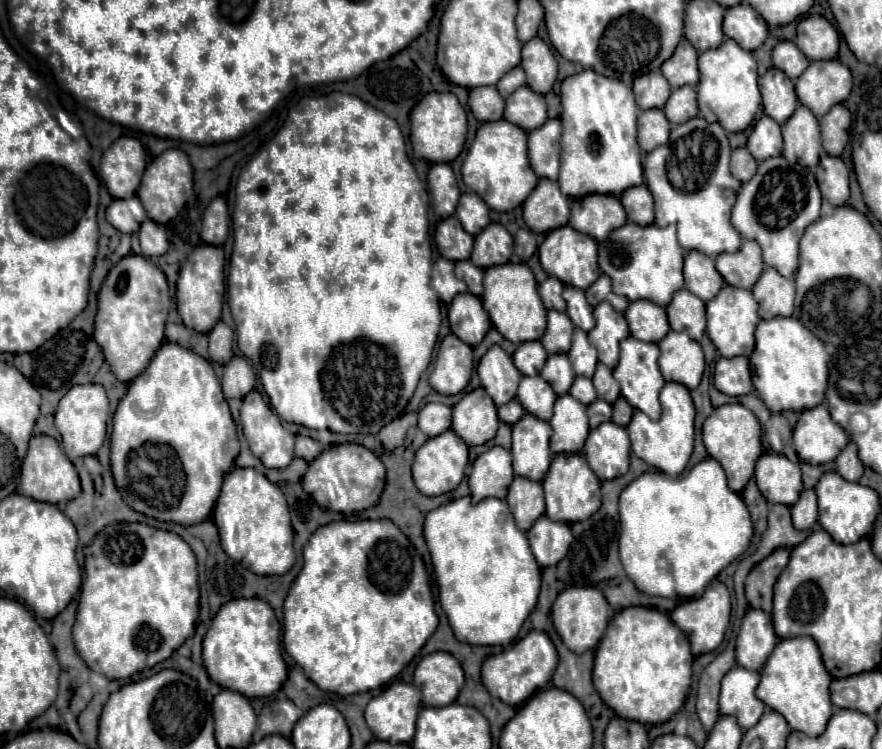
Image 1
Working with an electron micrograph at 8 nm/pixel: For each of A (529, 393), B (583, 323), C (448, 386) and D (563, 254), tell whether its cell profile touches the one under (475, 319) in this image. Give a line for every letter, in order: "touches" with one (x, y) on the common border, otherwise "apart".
A: apart
B: apart
C: touches (461, 340)
D: apart

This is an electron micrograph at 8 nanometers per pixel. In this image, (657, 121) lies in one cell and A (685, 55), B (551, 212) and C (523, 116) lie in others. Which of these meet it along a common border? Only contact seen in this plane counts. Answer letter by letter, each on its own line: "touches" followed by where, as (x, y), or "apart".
A: apart
B: apart
C: apart

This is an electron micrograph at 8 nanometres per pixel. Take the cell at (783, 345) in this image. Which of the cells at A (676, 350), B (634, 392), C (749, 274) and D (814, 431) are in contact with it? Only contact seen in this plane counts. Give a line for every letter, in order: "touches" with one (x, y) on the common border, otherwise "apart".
A: apart
B: apart
C: apart
D: touches (811, 407)

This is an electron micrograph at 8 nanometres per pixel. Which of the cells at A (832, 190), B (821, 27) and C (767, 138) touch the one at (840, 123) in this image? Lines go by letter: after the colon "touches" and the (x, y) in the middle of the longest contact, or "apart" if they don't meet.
A: touches (830, 153)
B: apart
C: apart

